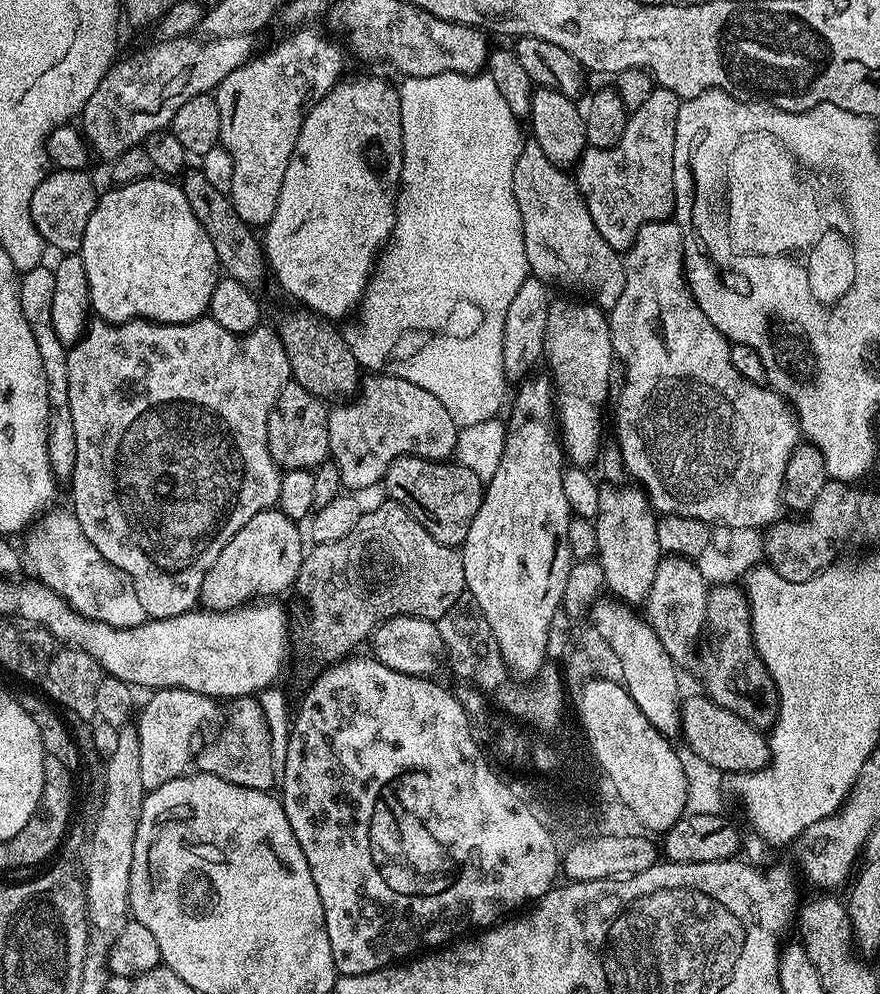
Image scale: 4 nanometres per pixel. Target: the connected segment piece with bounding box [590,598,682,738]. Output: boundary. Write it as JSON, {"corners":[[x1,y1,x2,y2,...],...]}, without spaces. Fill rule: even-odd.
{"corners":[[604,598,593,604,590,620,596,623,596,632,612,647,616,660,620,663,620,676,630,698,646,714,650,726,667,738,672,738,680,730,680,702,682,691,676,681,677,665,662,646,658,634,648,625,647,619,635,616,633,609,623,602],[608,599,608,600,607,600],[640,619,640,620,639,620]]}

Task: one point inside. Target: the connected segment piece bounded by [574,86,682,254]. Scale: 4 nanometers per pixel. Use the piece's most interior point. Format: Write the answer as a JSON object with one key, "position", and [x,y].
{"position":[628,186]}

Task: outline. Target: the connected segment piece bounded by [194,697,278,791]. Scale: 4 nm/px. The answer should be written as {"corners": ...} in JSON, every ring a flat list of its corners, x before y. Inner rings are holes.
{"corners":[[237,697,231,704,230,722,219,746,197,751,197,769,247,789,271,791,275,780,277,783,278,770,272,766,272,744,264,712,255,697]]}

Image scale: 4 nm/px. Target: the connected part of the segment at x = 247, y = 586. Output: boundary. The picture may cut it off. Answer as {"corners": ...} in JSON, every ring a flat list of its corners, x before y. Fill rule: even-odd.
{"corners":[[276,506,254,514,254,518,250,518,250,522,226,542,226,550,218,554,218,562,210,566,210,574,206,574,200,591,200,604,209,612,226,612,231,608,243,608,261,598,279,597,276,596,279,592,291,589,306,555,300,528,297,521]]}

